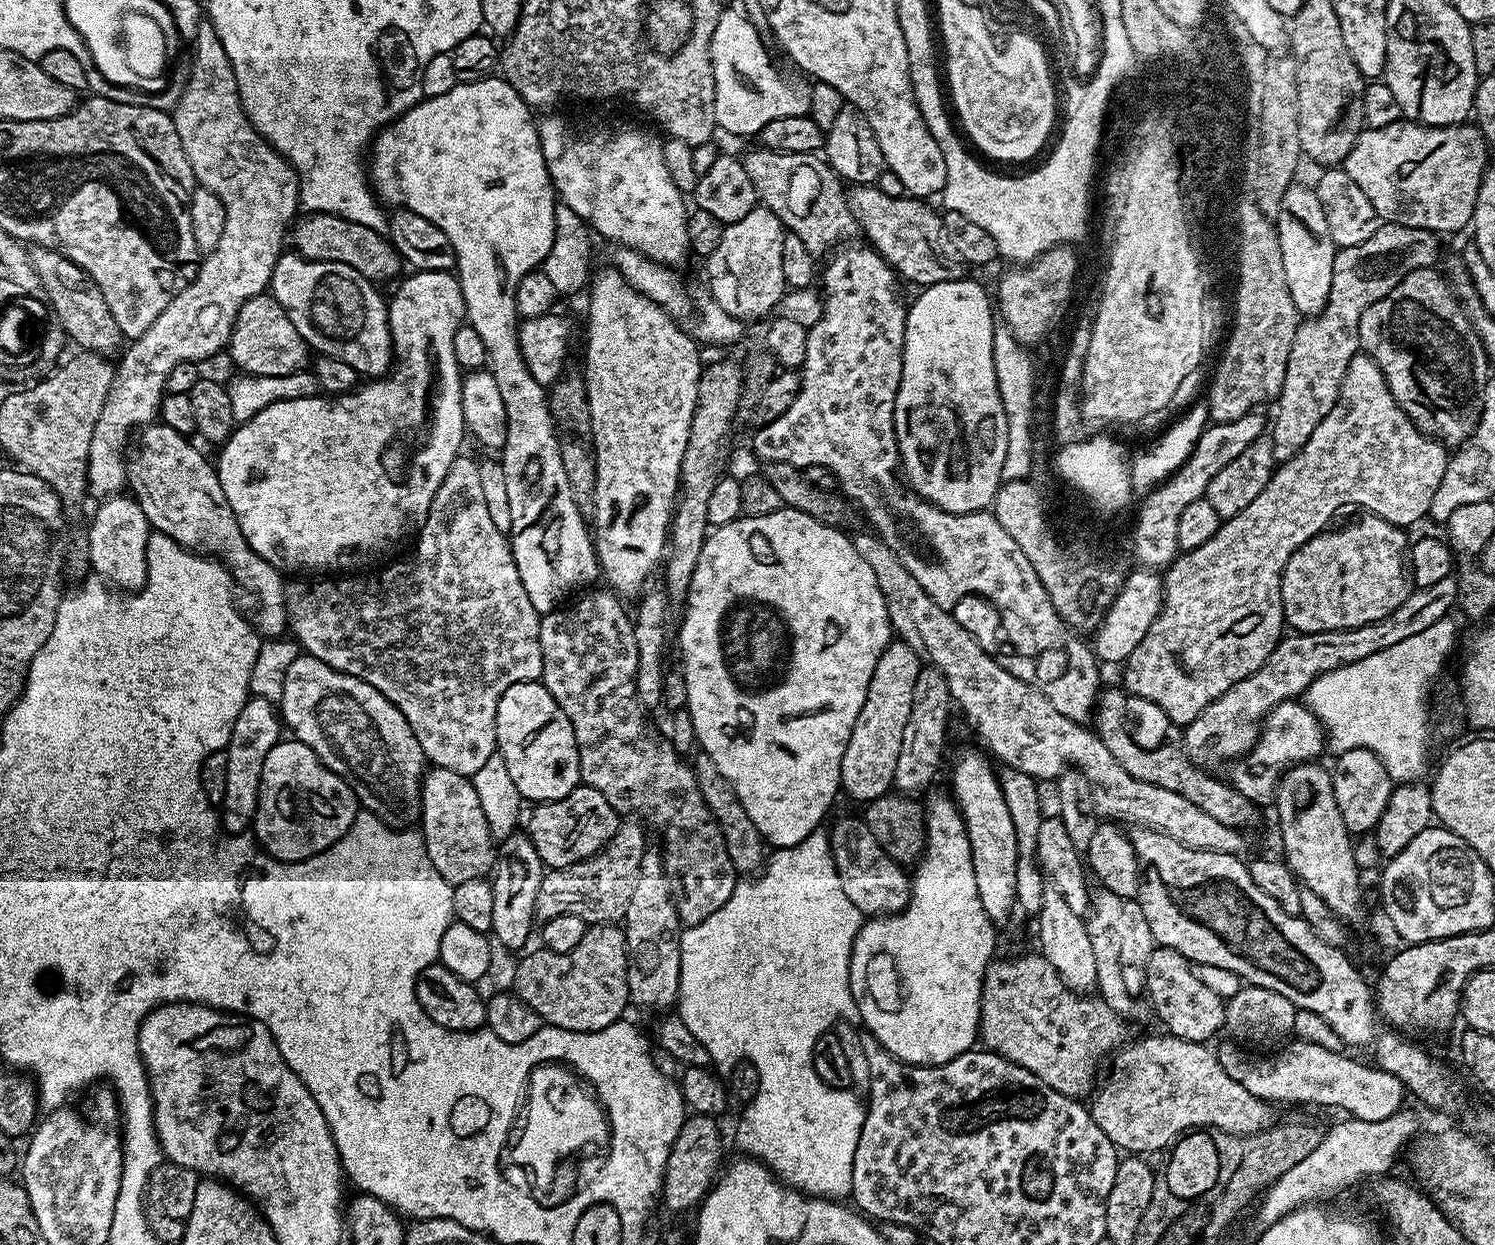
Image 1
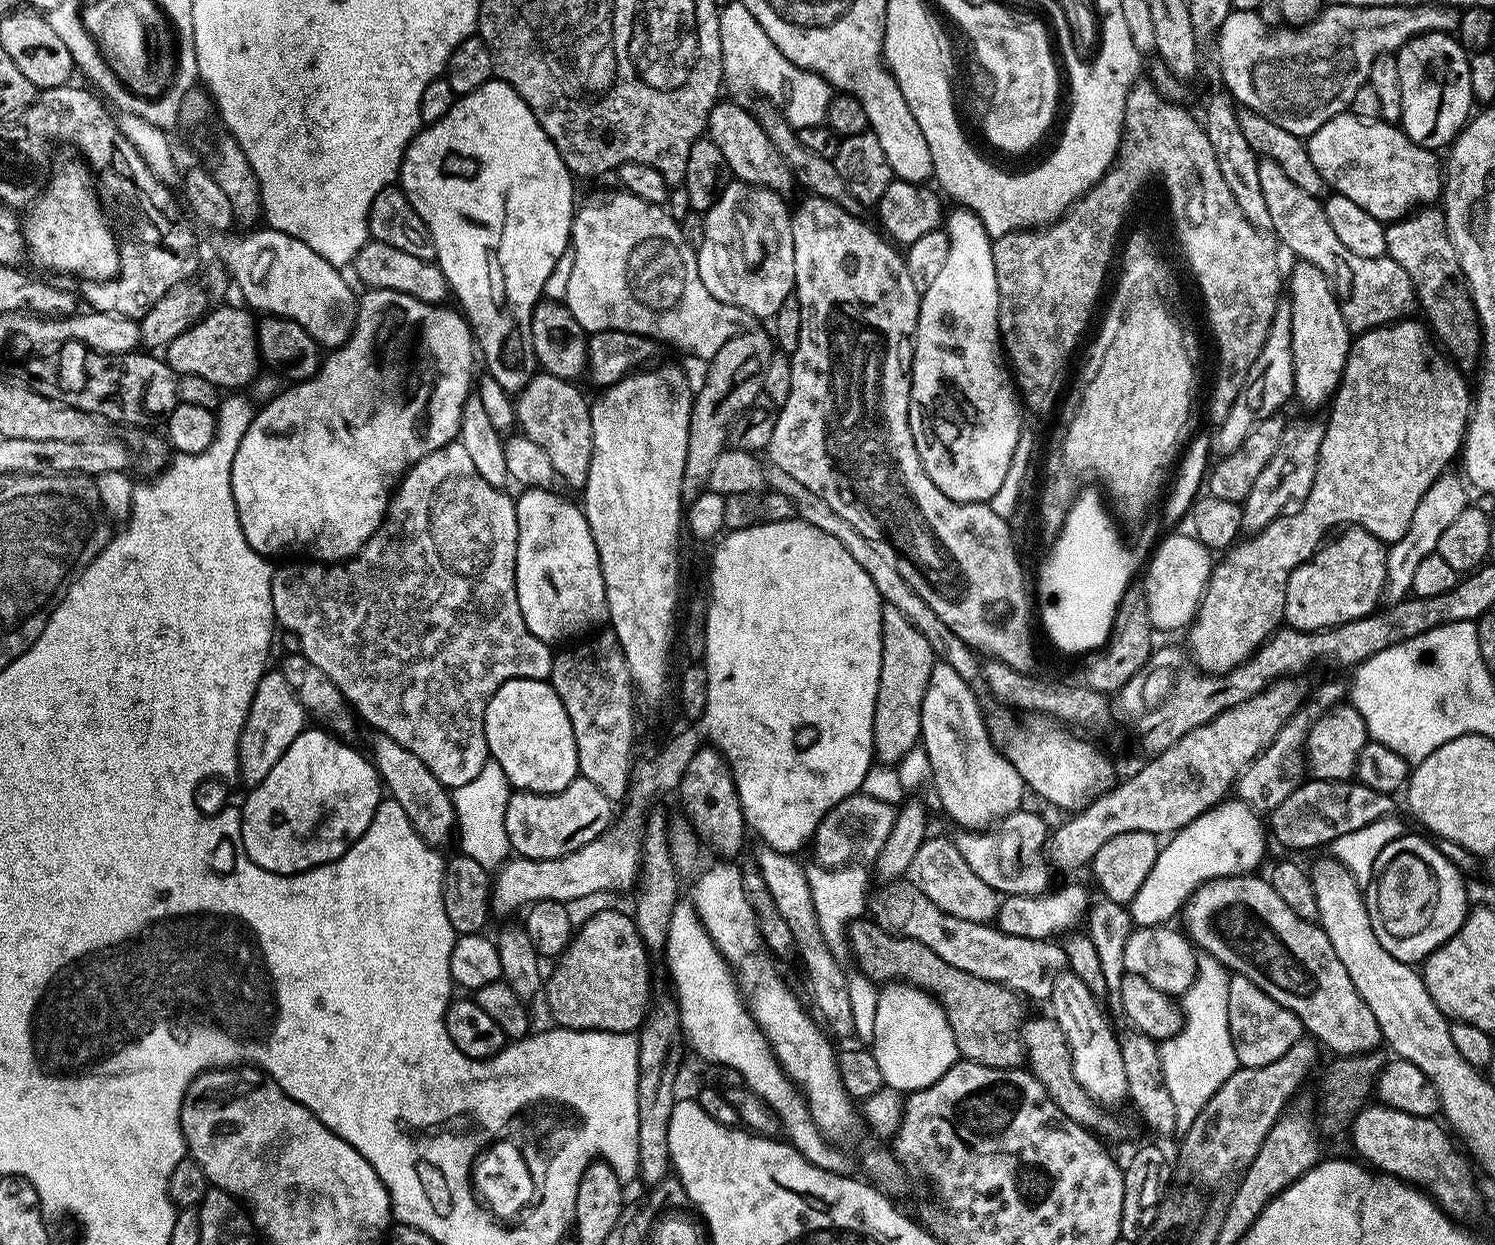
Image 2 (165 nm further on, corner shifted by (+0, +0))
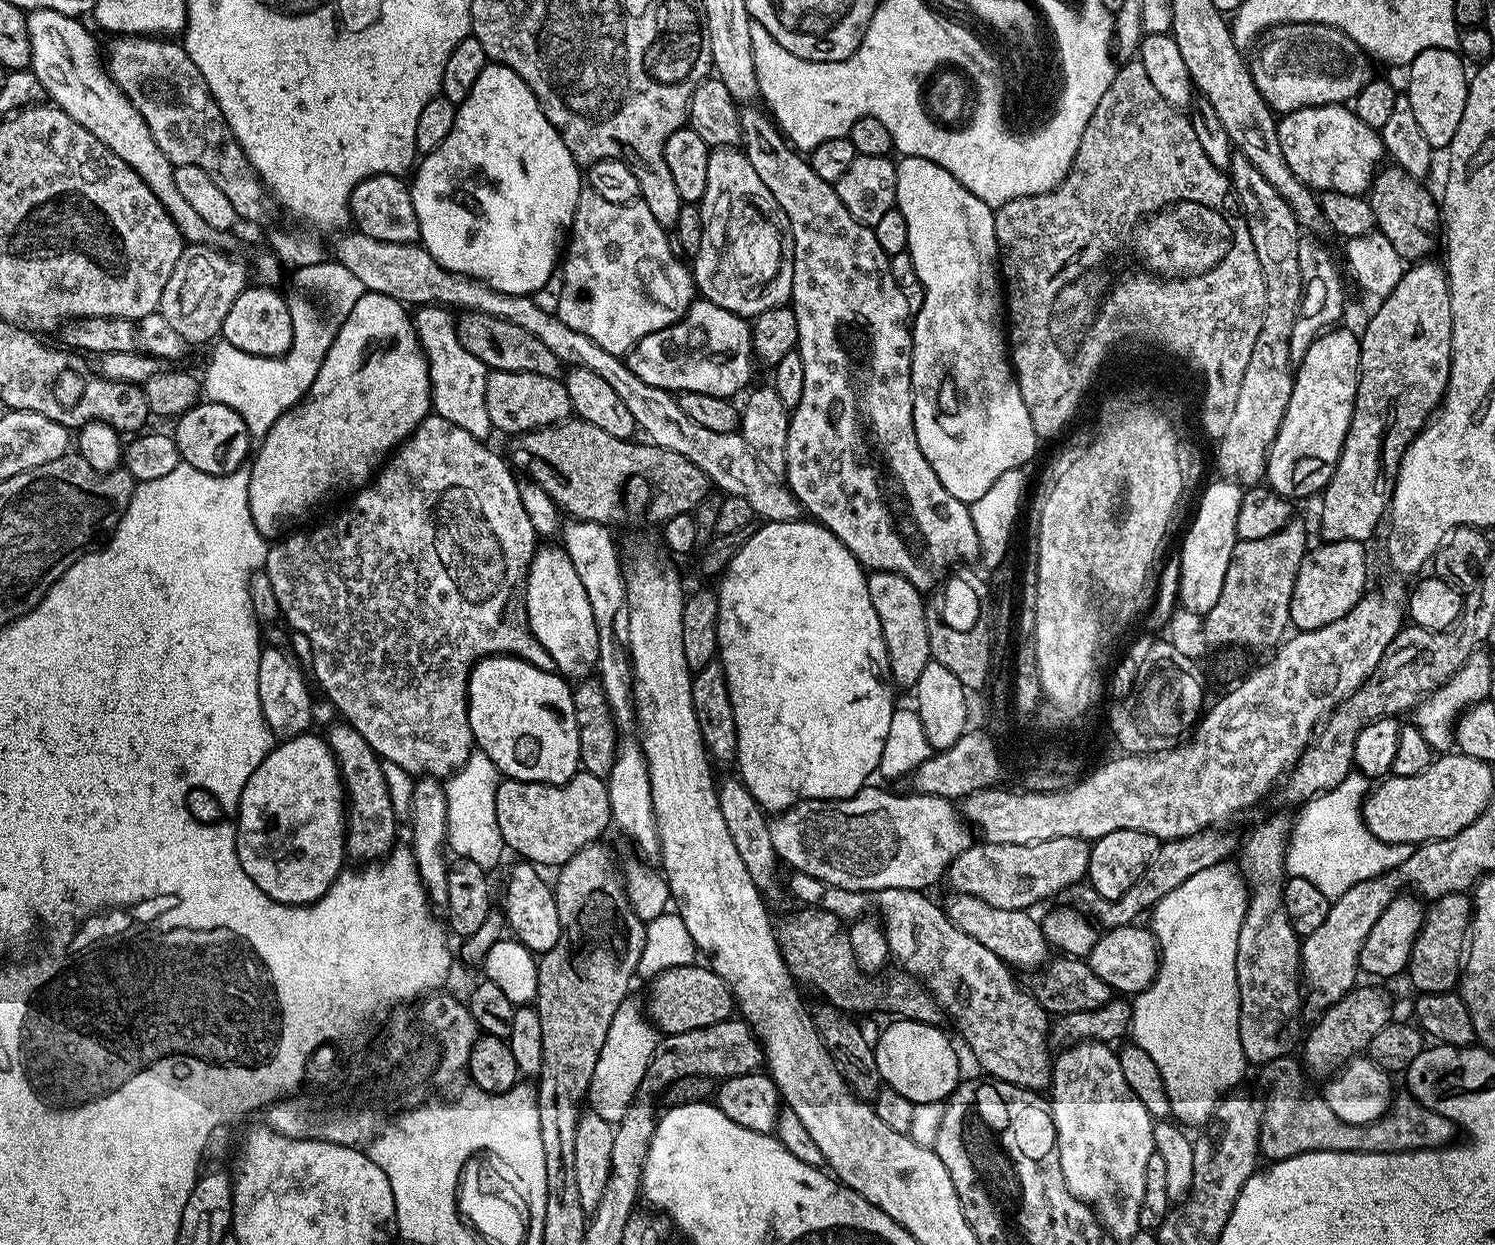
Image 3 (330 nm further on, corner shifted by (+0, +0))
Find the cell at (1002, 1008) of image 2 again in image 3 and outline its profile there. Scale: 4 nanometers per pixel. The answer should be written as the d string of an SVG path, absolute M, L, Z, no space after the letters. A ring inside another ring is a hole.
M804 906L799 910L801 912L786 917L781 924L779 921L776 928L780 952L797 982L801 985L809 984L820 998L841 1012L857 1014L856 1012L872 1012L877 1008L880 1012L896 1012L892 1014L923 1024L941 1023L940 1005L917 977L909 976L903 970L896 970L893 976L885 975L883 978L864 972L854 958L845 921L819 906Z

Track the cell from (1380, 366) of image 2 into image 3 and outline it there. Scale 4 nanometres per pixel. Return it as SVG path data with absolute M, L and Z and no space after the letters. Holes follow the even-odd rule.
M1425 258L1411 266L1405 267L1402 274L1402 282L1389 295L1379 301L1376 313L1368 320L1364 332L1359 333L1360 338L1360 377L1358 378L1358 390L1356 391L1356 401L1352 411L1352 421L1346 434L1346 442L1342 454L1336 463L1334 474L1330 482L1324 487L1322 499L1324 499L1324 509L1320 512L1320 532L1325 541L1329 540L1359 540L1368 542L1368 539L1376 532L1376 527L1381 527L1386 516L1386 506L1392 500L1392 487L1396 484L1396 475L1400 469L1400 456L1406 450L1421 428L1428 423L1430 417L1440 407L1440 401L1444 399L1444 393L1448 390L1448 374L1450 362L1452 361L1452 319L1450 318L1450 290L1448 288L1448 273L1443 267L1431 264L1431 259Z

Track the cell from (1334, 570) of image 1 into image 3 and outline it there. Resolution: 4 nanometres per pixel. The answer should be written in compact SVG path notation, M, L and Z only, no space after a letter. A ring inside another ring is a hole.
M1329 540L1309 547L1298 566L1294 594L1290 598L1290 624L1301 632L1318 630L1346 618L1365 594L1368 584L1368 552L1359 540Z

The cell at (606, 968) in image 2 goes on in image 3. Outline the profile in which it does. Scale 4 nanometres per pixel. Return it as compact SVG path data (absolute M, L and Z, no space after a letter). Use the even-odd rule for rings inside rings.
M693 962L686 966L667 968L651 981L652 997L646 1000L646 1012L661 1033L673 1036L690 1030L702 1030L729 1019L734 1012L732 992L711 967Z

